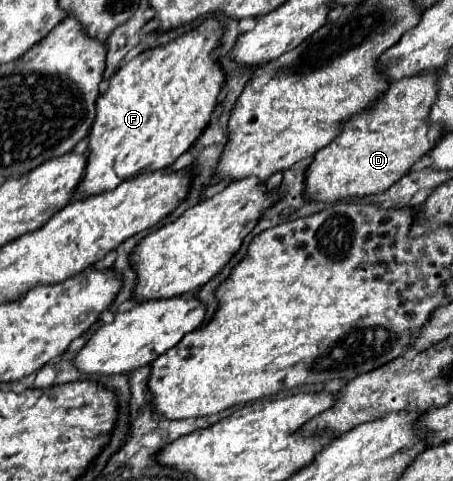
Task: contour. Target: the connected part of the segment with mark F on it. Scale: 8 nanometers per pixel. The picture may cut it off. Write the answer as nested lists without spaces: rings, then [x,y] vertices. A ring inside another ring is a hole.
[[[209,16],[197,28],[185,32],[169,44],[141,52],[115,72],[115,76],[109,80],[109,88],[97,98],[97,116],[89,132],[87,170],[77,188],[79,196],[113,190],[125,178],[137,176],[145,170],[167,168],[195,144],[215,112],[217,96],[225,82],[223,68],[211,58],[223,34],[225,28],[221,26],[219,18]]]

